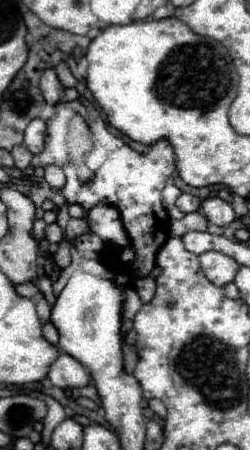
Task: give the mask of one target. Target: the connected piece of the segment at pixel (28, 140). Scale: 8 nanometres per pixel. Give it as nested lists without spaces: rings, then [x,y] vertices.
[[[40,118],[32,120],[24,130],[24,146],[32,154],[40,154],[44,150],[44,138],[46,138],[46,122]]]

